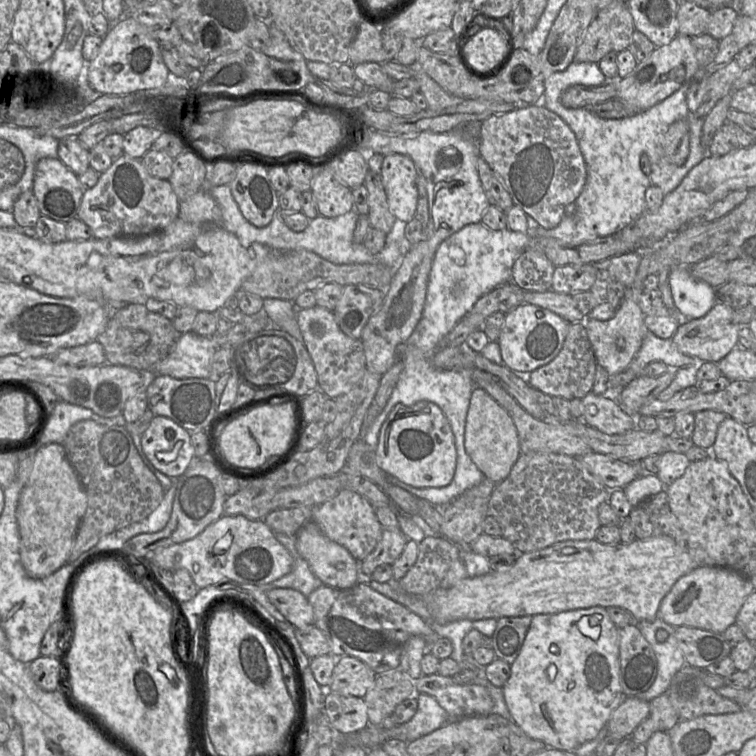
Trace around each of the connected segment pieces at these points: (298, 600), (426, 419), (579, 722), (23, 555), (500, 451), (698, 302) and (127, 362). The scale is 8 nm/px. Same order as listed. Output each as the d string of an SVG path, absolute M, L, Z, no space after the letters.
M274 588L266 595L269 601L295 628L313 625L313 608L307 597L290 588Z
M396 404L384 421L376 447L378 466L389 476L416 488L444 487L453 479L457 453L451 426L436 404Z
M595 606L555 614L534 615L525 636L521 651L515 661L511 664L510 677L502 689L507 708L511 714L511 720L528 736L542 741L547 748L574 751L580 745L596 738L598 733L607 725L613 712L626 698L620 684L619 629L611 621L607 608Z
M51 443L39 448L16 509L20 561L29 576L45 578L69 562L76 533L86 509L86 492L67 459L63 445Z
M474 387L465 422L464 447L483 475L495 483L504 481L520 454L517 428L508 412L484 389Z
M676 267L669 273L675 306L686 320L706 315L718 302L717 289L696 279L689 267Z
M127 304L109 318L105 330L96 340L104 348L106 363L133 368L146 374L149 380L158 376L156 364L169 354L178 337L171 320L147 310L144 304Z

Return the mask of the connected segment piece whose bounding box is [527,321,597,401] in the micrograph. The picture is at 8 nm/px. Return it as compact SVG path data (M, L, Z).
M583 321L571 323L563 346L557 356L529 375L527 383L534 389L552 397L563 397L567 400L582 399L592 389L597 368L596 357L588 338Z

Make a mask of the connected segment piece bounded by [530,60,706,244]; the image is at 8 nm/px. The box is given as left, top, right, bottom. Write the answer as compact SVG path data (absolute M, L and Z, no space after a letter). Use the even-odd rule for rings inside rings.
M576 60L563 71L554 72L545 79L545 89L539 104L562 118L575 134L586 164L586 182L574 202L574 213L565 215L553 229L543 229L540 226L538 230L530 232L533 238L549 237L559 243L580 244L611 236L645 213L647 208L645 192L649 186L657 186L664 195L669 194L706 156L706 150L701 142L705 117L691 113L686 103L692 79L653 107L621 119L604 119L586 108L567 108L560 101L562 92L572 85L594 87L601 86L606 81L607 78L597 63ZM678 120L688 122L690 136L689 156L682 165L668 163L663 150L665 133L669 126ZM643 155L647 155L651 165L649 177L641 170L640 160Z

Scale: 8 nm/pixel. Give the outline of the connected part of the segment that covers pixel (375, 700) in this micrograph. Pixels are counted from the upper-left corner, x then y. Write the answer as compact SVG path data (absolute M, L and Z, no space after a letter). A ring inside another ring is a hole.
M396 669L376 675L373 686L363 697L367 707L368 723L380 725L400 702L409 697L417 698L417 691L415 682L406 673Z

